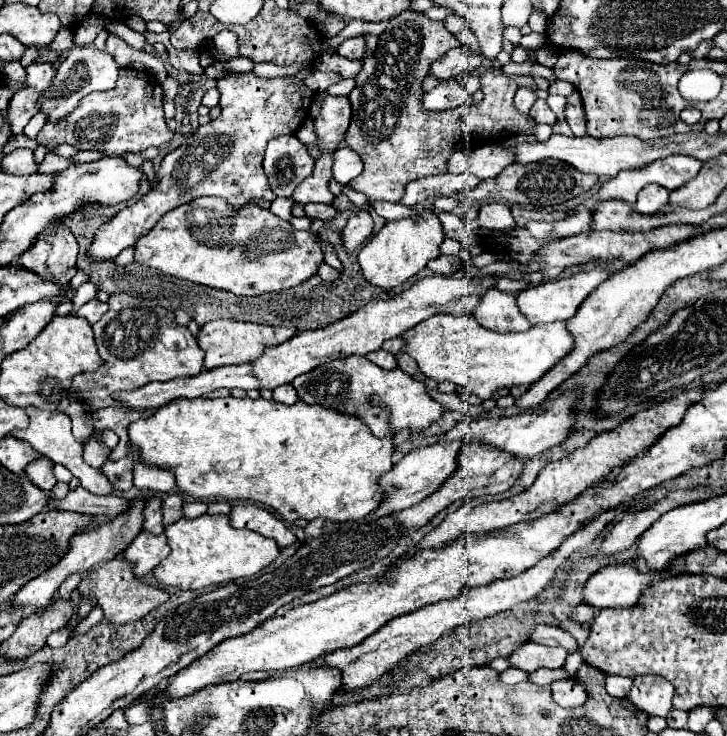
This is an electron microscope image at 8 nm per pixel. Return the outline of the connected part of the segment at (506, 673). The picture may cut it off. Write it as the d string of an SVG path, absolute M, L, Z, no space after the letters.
M507 668L507 670L503 670L503 672L499 674L501 682L503 682L503 684L509 684L509 686L519 684L519 682L525 682L527 676L529 676L529 674L525 674L525 672L521 672L521 670L513 670L513 668Z

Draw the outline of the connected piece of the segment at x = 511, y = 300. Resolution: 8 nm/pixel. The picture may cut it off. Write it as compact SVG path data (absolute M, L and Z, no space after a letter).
M497 288L489 290L477 306L477 322L487 330L497 332L525 332L531 328L529 320L519 312L515 296Z

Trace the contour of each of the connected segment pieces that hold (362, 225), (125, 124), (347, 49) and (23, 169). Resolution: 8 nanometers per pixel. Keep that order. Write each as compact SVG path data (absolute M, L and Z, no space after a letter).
M361 210L359 214L351 216L347 226L341 232L343 244L349 252L357 250L363 242L367 242L373 236L373 218L369 218L369 214L365 210Z
M127 70L123 82L109 92L93 92L81 98L77 110L59 124L47 124L37 134L37 144L49 152L59 144L71 144L77 150L99 150L105 156L121 156L127 152L143 152L149 146L163 146L173 138L173 130L163 118L163 90L147 74L135 76Z
M355 36L355 38L345 40L345 42L339 46L337 54L345 56L345 58L349 58L349 60L361 60L361 58L365 56L365 38L363 38L363 36Z
M17 149L5 154L2 159L2 170L11 174L25 175L37 172L39 164L35 162L33 151L30 149Z

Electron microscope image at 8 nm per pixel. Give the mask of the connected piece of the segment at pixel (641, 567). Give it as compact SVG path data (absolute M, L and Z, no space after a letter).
M641 558L623 566L607 566L589 578L583 588L583 602L599 610L631 606L641 596L641 590L657 578Z

